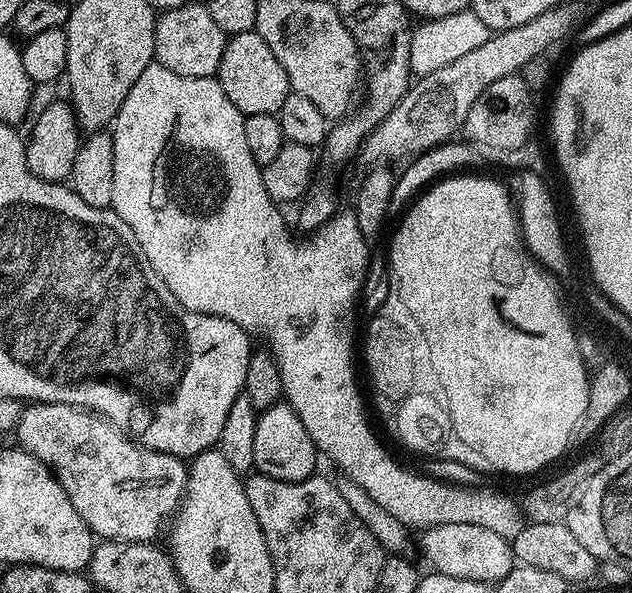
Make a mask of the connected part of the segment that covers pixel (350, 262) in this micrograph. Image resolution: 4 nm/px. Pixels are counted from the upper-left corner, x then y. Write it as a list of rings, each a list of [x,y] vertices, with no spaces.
[[[156,64],[149,66],[135,80],[131,92],[127,92],[127,100],[119,108],[116,118],[111,123],[113,135],[113,147],[115,148],[113,164],[113,205],[115,211],[126,224],[135,232],[135,240],[147,252],[147,260],[151,260],[151,268],[171,288],[175,300],[183,304],[186,310],[194,310],[197,314],[219,314],[223,318],[230,318],[235,324],[245,329],[246,334],[262,338],[264,345],[272,354],[275,364],[279,368],[281,377],[281,392],[284,401],[289,403],[303,420],[303,428],[307,428],[307,436],[317,446],[322,455],[329,454],[329,458],[341,469],[344,477],[350,478],[383,512],[391,512],[395,520],[399,520],[410,528],[428,528],[439,524],[479,524],[479,528],[488,528],[491,532],[504,538],[513,539],[519,536],[519,532],[527,525],[527,519],[522,513],[522,503],[517,498],[513,499],[509,494],[500,494],[497,490],[484,490],[481,486],[452,486],[449,482],[436,482],[433,478],[424,478],[421,474],[412,474],[404,470],[387,451],[381,447],[379,439],[373,435],[369,422],[365,419],[365,406],[361,403],[361,394],[353,387],[353,313],[357,310],[357,293],[365,282],[365,269],[369,266],[369,246],[367,237],[360,230],[353,212],[338,212],[324,222],[322,226],[312,231],[306,242],[285,242],[285,222],[281,219],[278,203],[267,196],[267,188],[263,184],[261,175],[262,167],[258,166],[255,156],[247,148],[247,136],[243,132],[245,115],[227,100],[227,92],[218,84],[216,77],[211,78],[188,78],[187,76],[175,76],[171,68],[163,68]]]

